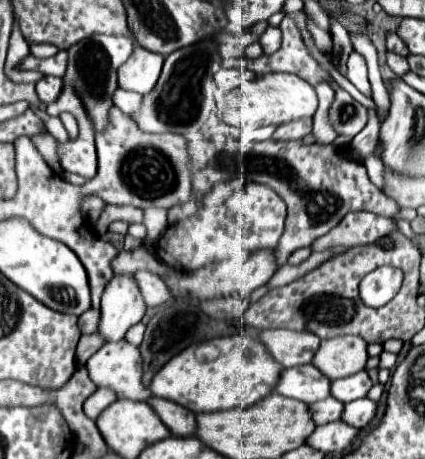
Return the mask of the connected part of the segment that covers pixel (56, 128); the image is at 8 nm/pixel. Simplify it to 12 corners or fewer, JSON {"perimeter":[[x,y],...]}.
{"perimeter":[[45,112],[48,132],[59,142],[69,140],[68,133],[58,117]]}

